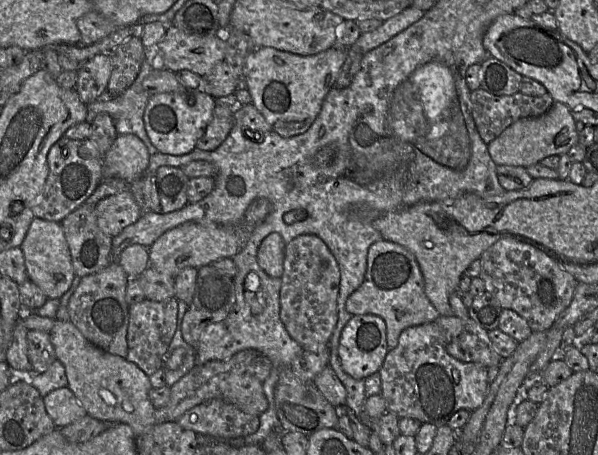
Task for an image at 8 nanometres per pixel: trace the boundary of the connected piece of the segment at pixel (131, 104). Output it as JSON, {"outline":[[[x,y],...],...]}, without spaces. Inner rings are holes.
{"outline":[[[145,60],[136,80],[121,95],[112,97],[105,93],[88,105],[92,119],[100,113],[107,113],[114,121],[119,135],[136,135],[151,155],[158,150],[150,141],[144,126],[143,115],[150,96],[143,90],[142,82],[153,71],[152,66]]]}

